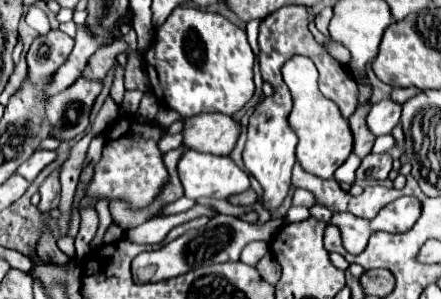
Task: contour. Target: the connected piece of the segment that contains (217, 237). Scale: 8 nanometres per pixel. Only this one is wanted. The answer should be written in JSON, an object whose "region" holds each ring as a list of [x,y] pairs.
{"region":[[[216,215],[212,217],[204,227],[190,229],[172,243],[164,245],[158,251],[144,251],[132,261],[132,279],[136,283],[150,283],[150,281],[162,281],[162,279],[172,279],[178,277],[190,269],[198,269],[204,265],[214,265],[214,263],[224,263],[224,261],[238,261],[242,249],[258,239],[270,241],[278,227],[282,227],[286,221],[284,219],[270,219],[268,223],[262,225],[252,225],[246,223],[238,217],[232,215]]]}

